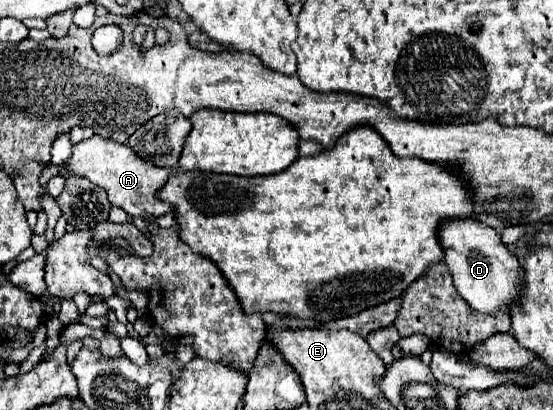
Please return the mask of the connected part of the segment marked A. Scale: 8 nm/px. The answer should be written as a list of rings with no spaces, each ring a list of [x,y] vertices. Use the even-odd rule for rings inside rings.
[[[99,135],[73,145],[73,155],[67,161],[67,169],[61,171],[61,175],[83,175],[91,179],[91,183],[107,191],[111,205],[121,207],[127,215],[133,217],[141,217],[143,213],[161,217],[173,209],[171,203],[165,203],[157,197],[157,191],[169,181],[173,173],[175,171],[171,167],[155,167],[145,163],[135,151],[131,151],[131,147],[113,143],[111,139],[103,139]]]

